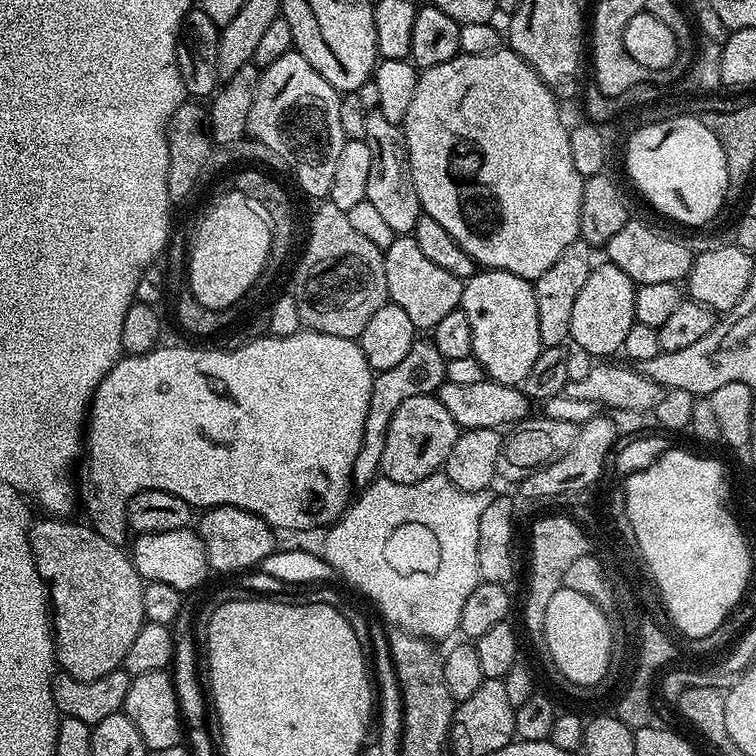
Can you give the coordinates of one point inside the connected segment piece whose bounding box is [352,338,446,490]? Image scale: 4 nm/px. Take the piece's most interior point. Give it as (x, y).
(422, 373)

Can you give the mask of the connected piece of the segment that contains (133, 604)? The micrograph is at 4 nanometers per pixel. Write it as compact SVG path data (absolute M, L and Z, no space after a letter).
M72 518L40 519L29 528L28 541L38 574L48 586L57 665L79 680L102 678L102 674L110 674L123 665L126 650L130 650L138 630L146 623L142 610L145 581L132 565L131 555L121 545L106 542L106 538L87 523L75 524Z

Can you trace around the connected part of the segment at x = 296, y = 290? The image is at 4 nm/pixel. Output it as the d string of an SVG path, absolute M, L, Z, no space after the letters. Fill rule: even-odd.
M324 202L312 216L308 224L308 241L304 244L304 253L296 264L296 273L292 276L290 295L298 306L300 323L309 332L330 334L334 338L356 340L366 330L366 322L378 314L382 305L389 303L386 290L386 266L381 248L374 246L365 236L358 234L350 226L348 213L331 202Z

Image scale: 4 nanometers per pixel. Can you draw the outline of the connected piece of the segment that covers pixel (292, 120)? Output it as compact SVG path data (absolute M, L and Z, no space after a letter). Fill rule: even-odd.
M298 51L287 52L262 69L254 106L250 106L251 135L280 155L284 168L296 175L296 184L308 196L327 197L334 178L334 165L346 139L338 115L341 93L337 92Z

